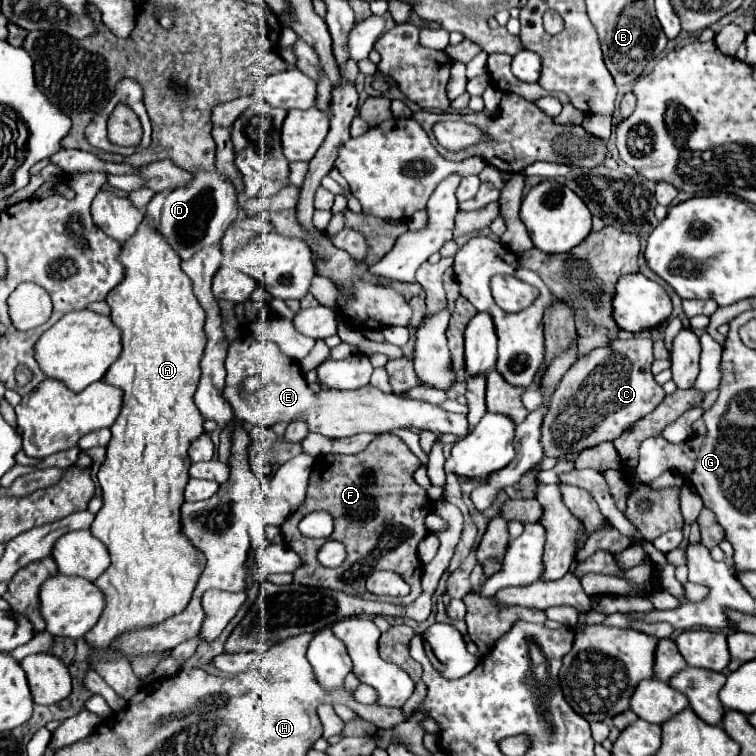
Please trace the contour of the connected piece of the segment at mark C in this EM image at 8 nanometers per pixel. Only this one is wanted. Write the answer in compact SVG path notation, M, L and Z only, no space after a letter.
M629 338L629 340L615 340L611 346L595 348L581 360L577 360L561 378L557 390L551 396L551 408L547 408L541 424L541 446L545 456L555 460L565 460L567 454L581 452L585 448L599 446L601 442L613 442L621 436L621 432L657 408L663 398L665 390L655 382L651 374L653 364L653 342L649 338Z

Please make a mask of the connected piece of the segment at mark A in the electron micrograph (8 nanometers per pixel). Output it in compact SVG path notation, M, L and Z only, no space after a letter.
M145 216L143 222L139 224L137 232L121 244L121 252L119 252L119 260L125 268L125 280L121 280L121 284L117 284L117 288L113 288L113 292L109 292L109 296L105 298L105 302L111 306L111 320L121 328L123 332L123 352L121 356L115 360L115 364L107 370L105 374L105 382L111 384L111 386L117 386L123 390L123 406L121 406L121 414L117 416L117 420L113 422L111 426L111 440L107 444L107 458L97 474L99 478L99 484L101 484L101 490L103 490L103 508L97 512L95 516L95 522L91 526L91 532L93 536L97 536L99 540L103 540L109 548L109 554L111 554L111 566L95 580L95 584L105 592L107 596L107 608L103 610L103 616L99 618L99 622L83 636L83 640L93 646L93 648L111 648L111 644L121 636L121 634L127 634L131 630L139 630L139 628L149 628L149 626L157 626L161 622L165 622L167 618L171 616L177 616L185 610L185 606L189 604L191 600L191 594L195 590L195 584L205 568L205 554L201 550L197 550L191 540L181 532L181 506L183 506L183 490L185 490L185 484L189 482L189 466L191 466L191 460L189 460L189 444L193 440L197 440L197 436L203 434L203 416L201 412L197 410L195 402L193 402L193 394L197 390L197 382L199 382L199 376L201 376L201 368L199 368L199 362L203 358L203 350L205 350L205 344L207 344L207 336L205 336L205 310L203 306L199 304L199 300L195 298L193 294L193 288L191 288L191 280L189 276L185 276L185 272L181 270L181 258L177 256L177 252L171 248L171 244L161 236L161 232L155 232L155 228L151 226L149 218Z

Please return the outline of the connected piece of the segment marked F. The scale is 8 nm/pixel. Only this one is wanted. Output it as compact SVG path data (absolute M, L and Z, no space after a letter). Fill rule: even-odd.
M379 434L363 452L353 454L353 456L343 456L343 454L327 454L327 456L319 456L315 460L315 468L309 480L309 488L307 488L307 498L303 502L303 506L281 526L283 532L283 540L287 542L289 548L293 548L301 560L305 560L305 564L301 564L301 568L297 568L295 582L297 584L305 584L305 586L319 586L319 588L333 588L333 590L341 590L345 594L353 594L353 596L363 596L367 598L367 588L365 588L365 580L373 570L393 570L391 566L397 566L397 574L403 576L403 580L411 586L411 594L405 598L397 598L397 604L411 604L419 594L421 594L421 560L417 556L417 544L427 536L427 526L425 526L425 516L433 510L431 508L431 500L427 498L427 490L421 488L415 480L413 480L413 472L421 466L419 458L407 448L407 444L403 440L399 440L393 434ZM313 510L325 510L333 516L335 520L335 530L329 536L331 540L341 540L347 548L347 560L343 562L343 566L331 570L331 568L323 568L317 562L317 550L321 548L321 544L325 542L325 538L319 540L311 540L307 536L303 536L297 528L299 520L303 514L313 512Z

